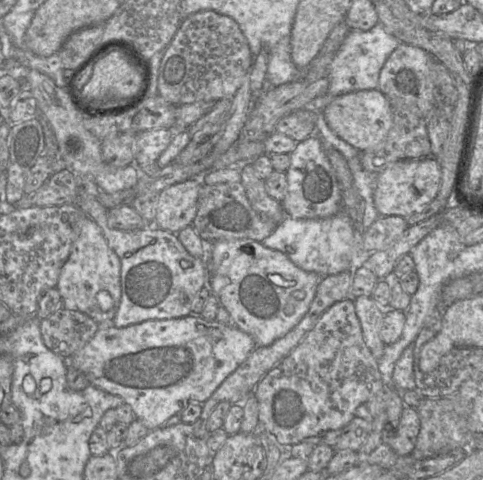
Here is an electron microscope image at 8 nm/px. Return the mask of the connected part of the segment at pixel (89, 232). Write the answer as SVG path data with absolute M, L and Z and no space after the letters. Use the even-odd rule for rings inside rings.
M88 216L82 220L69 257L61 268L56 288L63 303L87 314L99 325L111 324L121 301L121 262L109 247L102 229ZM102 290L108 291L113 299L113 306L107 311L100 309L96 299L97 293Z

